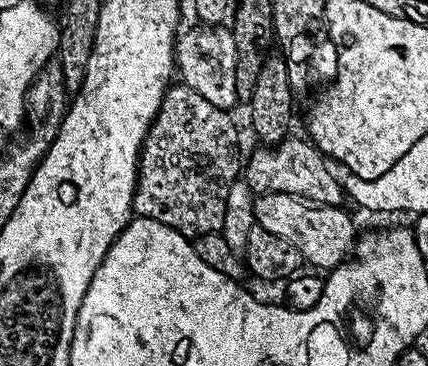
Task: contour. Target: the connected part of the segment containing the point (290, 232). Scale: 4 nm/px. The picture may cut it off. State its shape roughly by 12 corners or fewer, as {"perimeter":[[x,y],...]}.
{"perimeter":[[292,194],[254,198],[254,223],[329,270],[356,247],[354,220]]}

